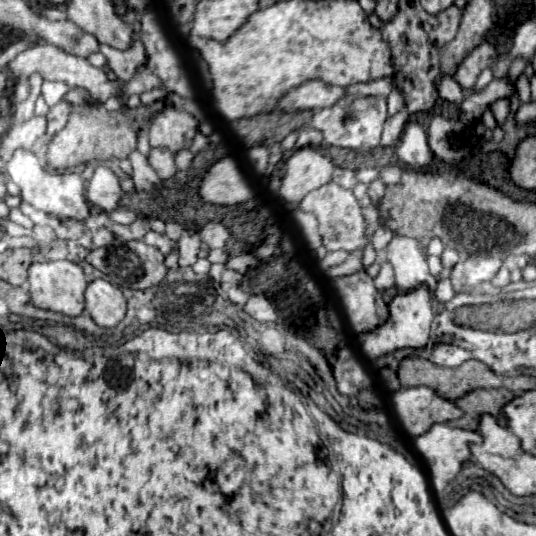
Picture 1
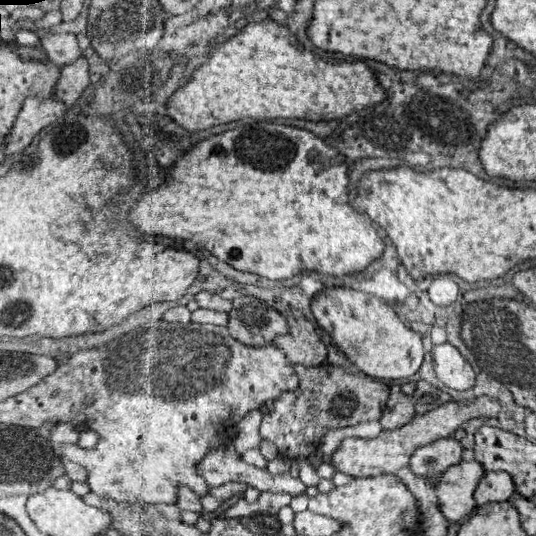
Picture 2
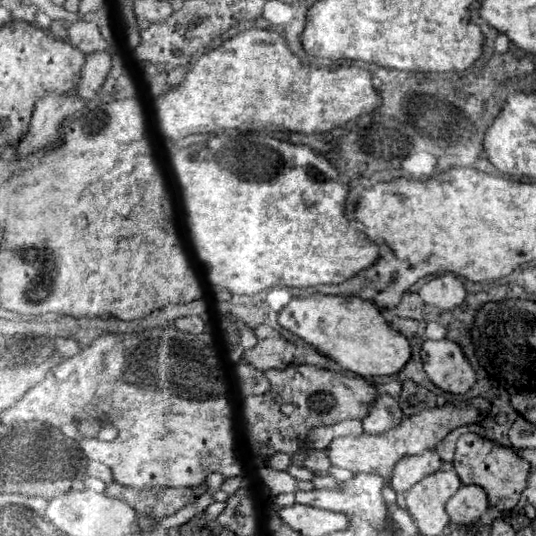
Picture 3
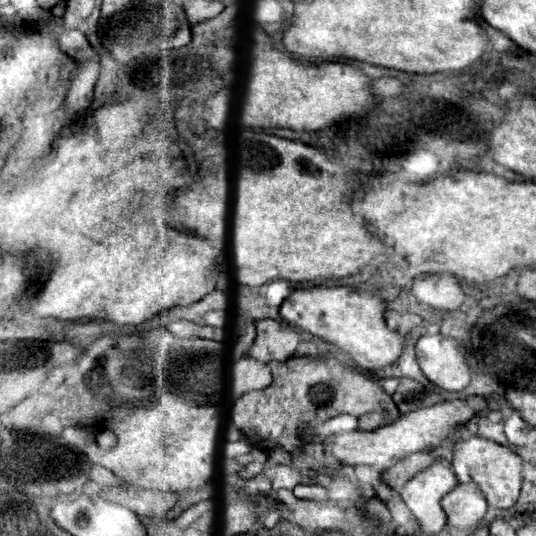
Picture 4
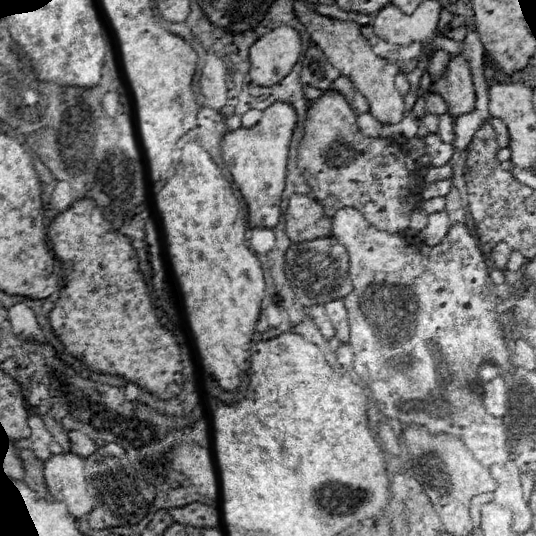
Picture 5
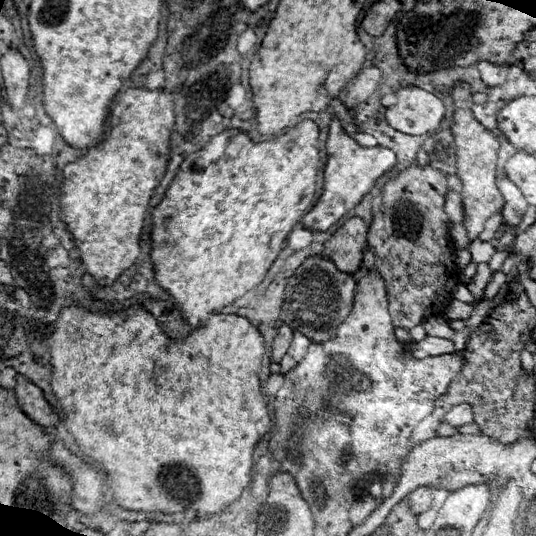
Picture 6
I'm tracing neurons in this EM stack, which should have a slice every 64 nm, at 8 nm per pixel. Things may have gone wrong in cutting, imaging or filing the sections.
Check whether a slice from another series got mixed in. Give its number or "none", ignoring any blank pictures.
1

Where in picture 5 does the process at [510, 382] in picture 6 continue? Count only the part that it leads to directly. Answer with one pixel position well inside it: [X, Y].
[504, 209]

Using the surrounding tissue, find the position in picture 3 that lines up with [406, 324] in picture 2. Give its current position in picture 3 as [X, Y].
[390, 322]

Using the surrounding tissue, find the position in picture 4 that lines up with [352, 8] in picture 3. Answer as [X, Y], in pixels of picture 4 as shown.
[331, 4]

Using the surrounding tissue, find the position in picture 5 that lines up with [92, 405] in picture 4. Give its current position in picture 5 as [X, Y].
[458, 397]

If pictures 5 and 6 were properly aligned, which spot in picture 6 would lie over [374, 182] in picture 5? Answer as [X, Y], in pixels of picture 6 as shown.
[414, 272]

